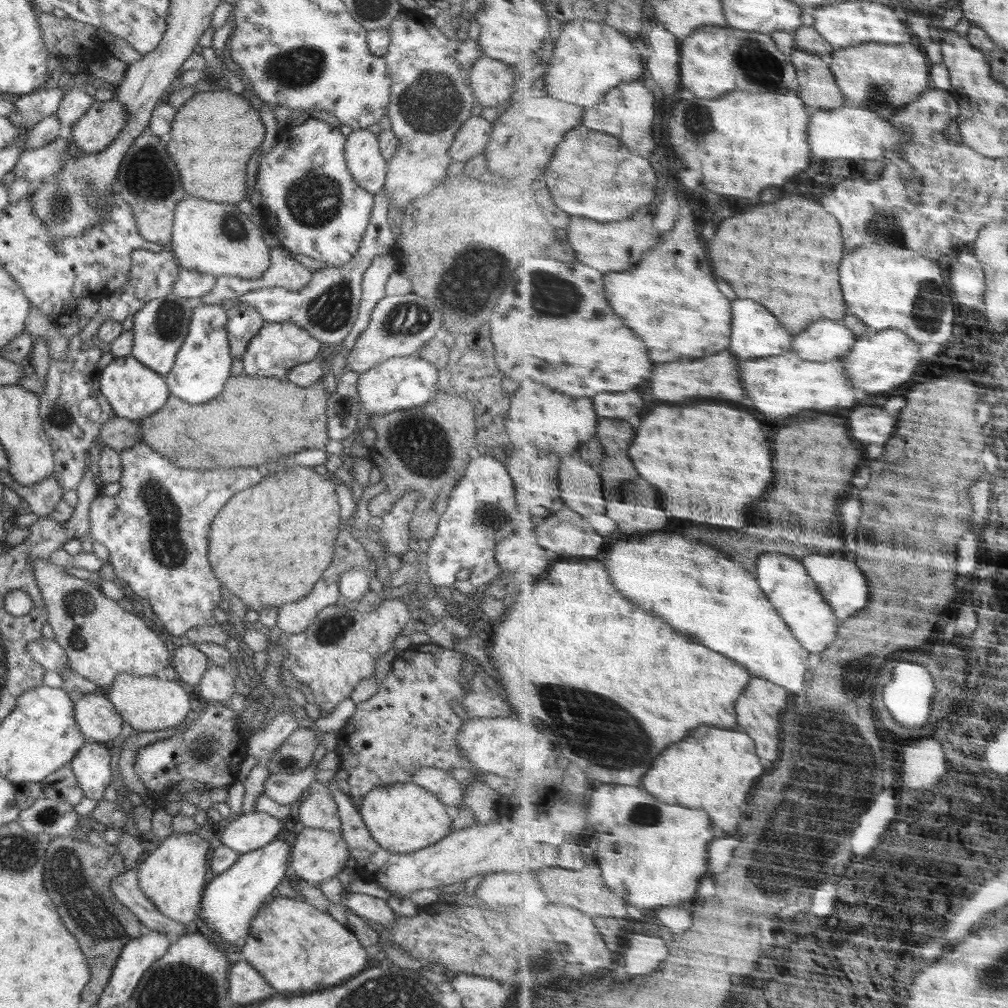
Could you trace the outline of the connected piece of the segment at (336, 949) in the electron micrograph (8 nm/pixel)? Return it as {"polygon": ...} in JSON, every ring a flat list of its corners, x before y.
{"polygon":[[276,897,262,905,252,920,246,944,240,946,242,954,278,992,302,994,330,988,354,978,368,965,366,949,354,933,320,910,304,900]]}

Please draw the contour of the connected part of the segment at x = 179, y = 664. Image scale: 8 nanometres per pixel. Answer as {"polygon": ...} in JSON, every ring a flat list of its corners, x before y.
{"polygon":[[194,645,172,649,171,663,178,679,194,686,198,686,204,671,211,666,206,655]]}

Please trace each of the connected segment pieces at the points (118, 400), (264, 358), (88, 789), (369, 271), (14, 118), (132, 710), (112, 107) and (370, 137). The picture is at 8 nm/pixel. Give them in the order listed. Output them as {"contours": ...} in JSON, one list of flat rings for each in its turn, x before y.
{"contours":[[[131,354,124,357,114,357,113,360,100,371,100,390,110,403,115,416,128,420,140,420,166,404,171,395,165,384,164,377,145,364,138,362]],[[265,322,256,336,253,336,241,356,243,375,250,377,272,378,284,380,290,369,297,364,314,361,320,355,320,341,297,324]],[[88,741,68,765,83,790,83,795,101,801,106,788,113,782,110,751,107,746,96,741]],[[388,254,375,256,365,270,361,284,359,315,351,327,349,335,341,343,344,354,349,353,360,333,367,329,372,309,381,298,387,295,385,284,394,269,395,263,391,254]],[[42,88,30,94,17,96,16,112,7,118,19,130,36,126,48,116,56,115,59,102,64,98,66,88]],[[121,672,104,693,122,719,132,727,133,733,180,728,186,717,196,710,192,699,182,686,178,685,177,680,167,679,162,675,134,676]],[[93,100,90,109,71,128,71,143,77,152,93,153,108,148,126,128,128,113,118,101]],[[368,129,354,130,344,148,346,165,358,186,374,194,383,188,388,164,379,149,379,138]]]}

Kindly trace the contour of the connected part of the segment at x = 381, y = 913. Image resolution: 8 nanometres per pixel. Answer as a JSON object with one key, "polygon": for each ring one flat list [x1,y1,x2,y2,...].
{"polygon":[[348,893,342,900,348,910,375,927,391,926,395,921,396,914,382,898,363,893]]}

